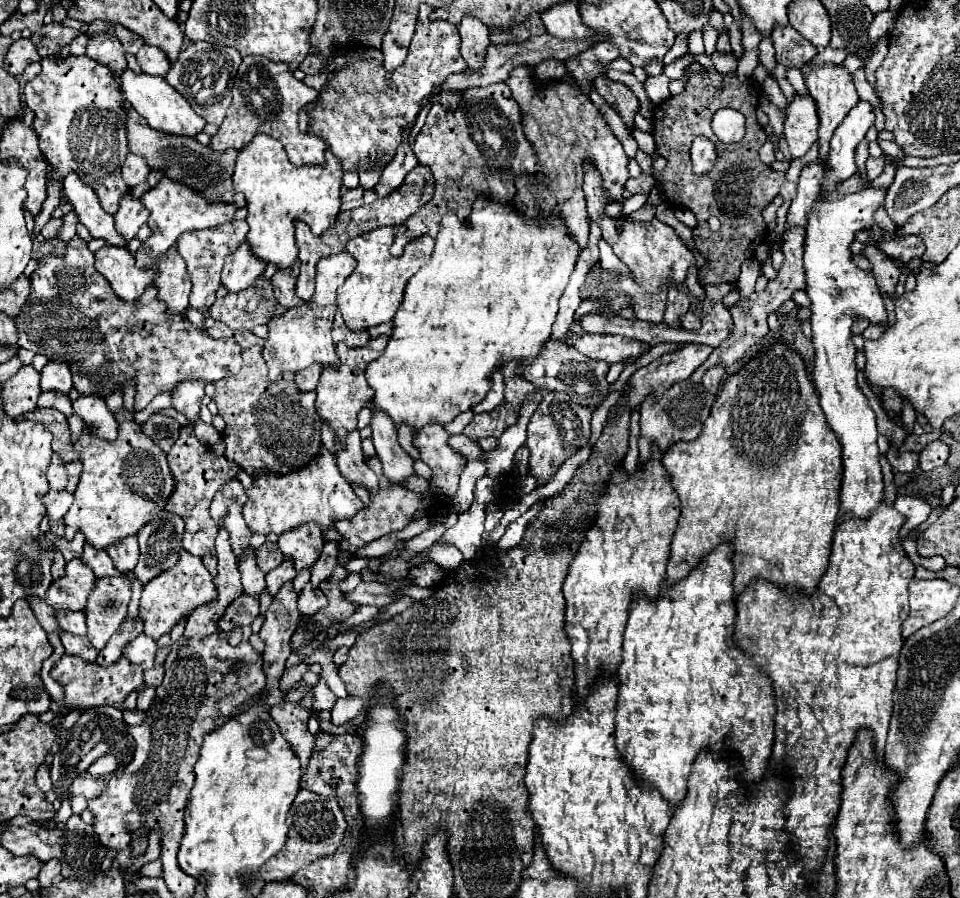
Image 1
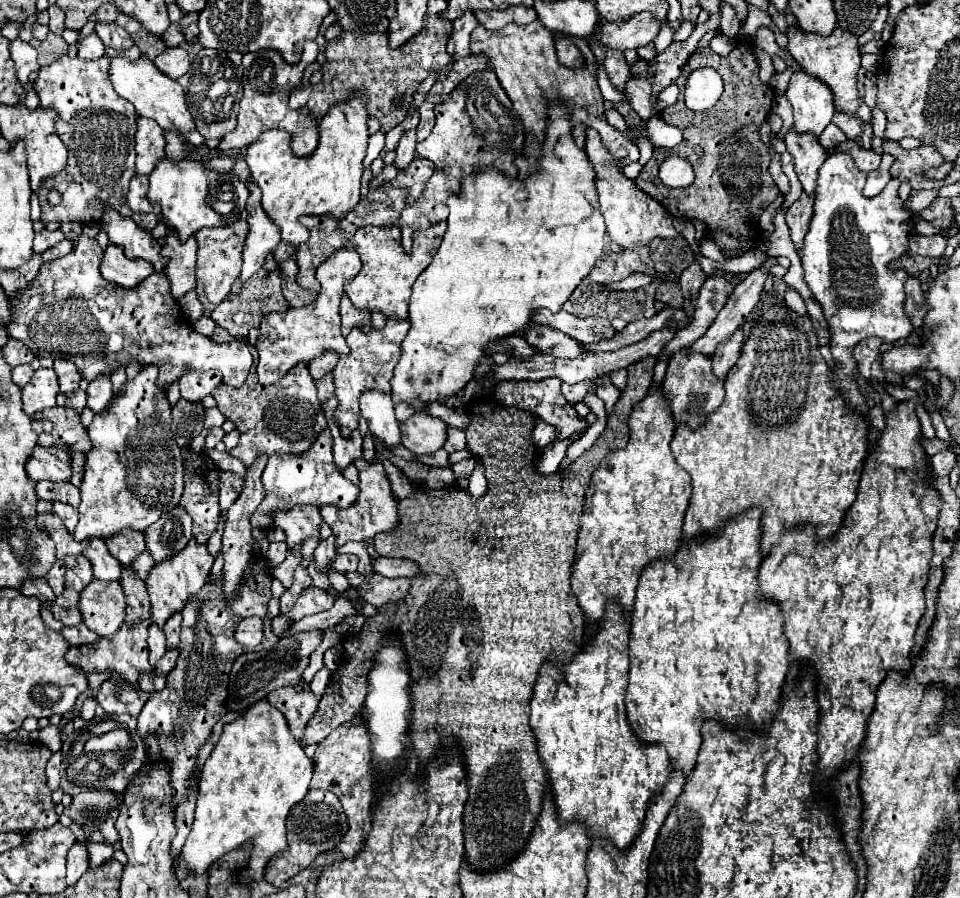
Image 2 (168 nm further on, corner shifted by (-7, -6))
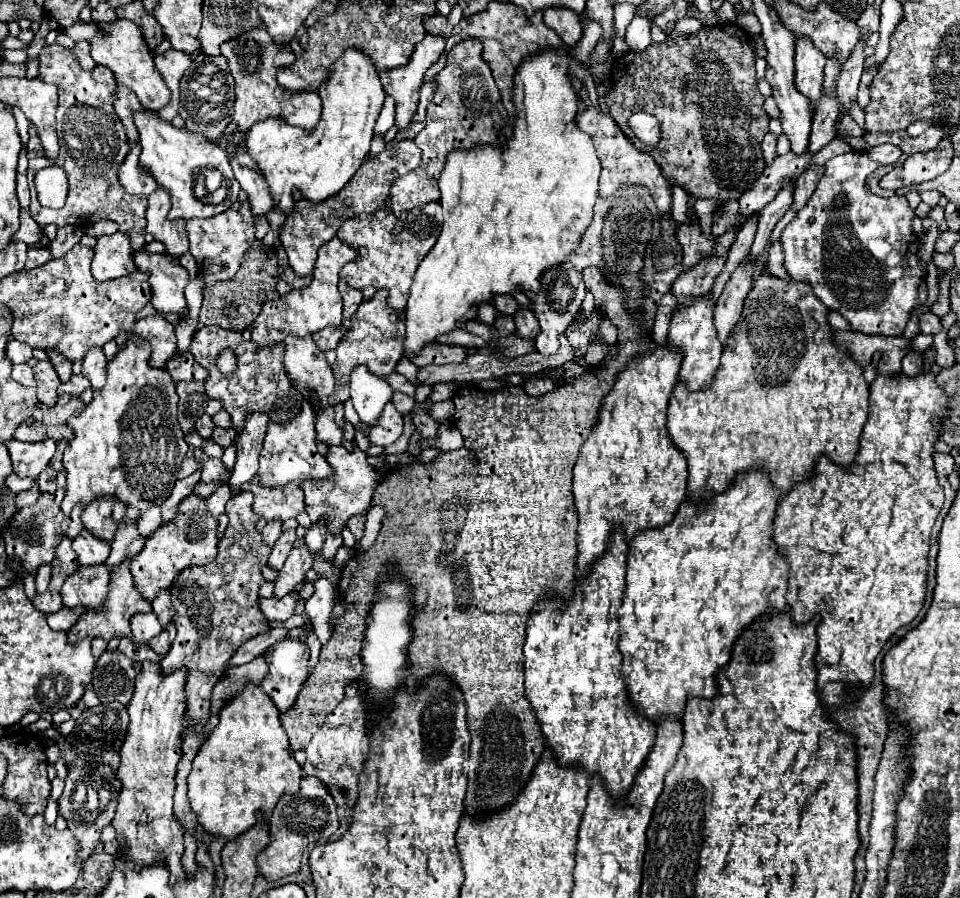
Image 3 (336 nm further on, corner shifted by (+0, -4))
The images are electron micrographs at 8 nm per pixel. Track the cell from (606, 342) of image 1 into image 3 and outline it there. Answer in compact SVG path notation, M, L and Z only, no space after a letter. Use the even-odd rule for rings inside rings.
M519 310L515 314L515 332L525 340L535 340L539 334L539 322L531 310Z

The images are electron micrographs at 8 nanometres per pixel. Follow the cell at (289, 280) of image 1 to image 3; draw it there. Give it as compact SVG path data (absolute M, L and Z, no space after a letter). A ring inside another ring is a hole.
M277 248L277 258L279 258L279 282L277 282L277 292L285 296L291 290L301 290L309 286L309 278L297 278L287 262L287 254L283 248Z

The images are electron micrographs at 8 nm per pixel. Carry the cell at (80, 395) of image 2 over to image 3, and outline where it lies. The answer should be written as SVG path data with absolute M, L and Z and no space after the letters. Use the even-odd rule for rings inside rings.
M79 374L79 376L71 376L71 380L69 380L67 384L61 384L61 386L57 388L57 394L59 394L59 396L61 396L61 394L79 396L79 394L81 394L83 390L87 390L87 388L89 388L89 380Z

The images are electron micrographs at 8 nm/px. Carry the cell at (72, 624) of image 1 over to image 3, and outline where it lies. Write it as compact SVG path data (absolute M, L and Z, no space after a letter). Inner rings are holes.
M43 592L43 594L37 594L37 598L33 600L33 604L45 616L47 614L55 614L55 612L59 612L63 608L63 602L61 602L61 594L59 592Z

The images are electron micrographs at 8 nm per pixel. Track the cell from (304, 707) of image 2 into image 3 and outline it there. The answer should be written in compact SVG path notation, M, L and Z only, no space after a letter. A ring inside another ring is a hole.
M285 638L265 652L269 674L261 682L261 690L273 704L287 712L299 698L299 690L307 680L309 648L297 638Z

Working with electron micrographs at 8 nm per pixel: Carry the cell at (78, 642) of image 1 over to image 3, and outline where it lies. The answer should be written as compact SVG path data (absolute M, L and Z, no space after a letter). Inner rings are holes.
M63 606L63 610L59 610L59 612L51 614L51 616L47 616L47 622L49 622L51 630L69 632L69 628L83 616L81 612L83 612L83 608L81 608L81 610L67 610L67 608Z

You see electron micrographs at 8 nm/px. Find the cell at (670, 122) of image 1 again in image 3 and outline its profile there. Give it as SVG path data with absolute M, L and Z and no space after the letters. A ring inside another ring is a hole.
M735 24L703 26L699 34L683 38L667 38L665 42L651 44L643 52L627 52L613 64L613 84L615 88L607 94L605 102L609 114L617 126L629 136L629 140L643 150L643 144L627 128L627 120L633 112L647 112L659 120L661 140L657 150L649 154L663 170L669 186L681 186L693 198L715 198L719 202L739 200L747 188L755 184L759 174L765 168L761 154L761 140L767 134L769 116L763 110L765 96L757 90L755 78L755 52L749 46L749 36ZM689 78L699 82L687 94L681 92L681 82Z

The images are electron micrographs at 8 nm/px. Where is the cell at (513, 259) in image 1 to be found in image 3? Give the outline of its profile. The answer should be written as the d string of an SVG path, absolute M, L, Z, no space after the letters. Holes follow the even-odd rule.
M553 50L547 52L539 52L531 58L527 58L517 74L515 74L515 108L517 108L517 120L515 120L515 132L513 132L513 140L509 140L509 144L505 148L497 148L497 146L475 146L471 150L453 150L447 156L447 164L443 168L443 174L439 176L439 190L441 190L441 206L443 206L443 228L441 234L437 238L437 244L431 248L431 252L423 258L423 262L419 264L413 284L411 284L411 294L405 306L405 326L407 326L407 334L405 334L405 350L409 350L411 354L419 354L419 350L423 350L429 342L435 342L437 336L441 334L449 334L451 330L457 330L459 326L477 320L477 310L479 304L483 302L493 302L493 296L497 294L505 294L511 296L513 292L537 292L541 286L541 278L543 272L559 266L567 260L569 254L575 252L575 248L581 244L583 232L589 228L589 224L593 222L593 206L597 200L597 182L599 182L599 172L601 172L601 164L599 158L595 154L593 142L591 138L581 132L575 126L575 116L577 116L577 98L575 98L575 90L571 86L571 80L567 76L567 64L569 60Z

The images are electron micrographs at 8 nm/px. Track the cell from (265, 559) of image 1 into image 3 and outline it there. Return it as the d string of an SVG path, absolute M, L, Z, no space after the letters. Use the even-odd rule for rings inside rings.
M269 522L265 528L263 528L263 544L265 546L273 546L277 542L277 538L281 536L281 522Z

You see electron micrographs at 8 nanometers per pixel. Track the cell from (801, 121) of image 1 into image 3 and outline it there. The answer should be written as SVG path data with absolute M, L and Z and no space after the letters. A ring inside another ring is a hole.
M801 38L795 44L795 88L811 102L811 112L815 112L817 100L823 96L823 68L827 58L811 44L811 40Z

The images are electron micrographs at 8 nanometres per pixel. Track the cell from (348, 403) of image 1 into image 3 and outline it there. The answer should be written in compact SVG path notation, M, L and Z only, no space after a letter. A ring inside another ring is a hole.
M377 290L377 294L371 300L365 300L359 310L355 312L355 318L351 318L351 328L343 334L339 346L337 346L337 364L333 368L337 388L333 396L329 398L331 406L337 406L339 402L345 402L349 398L349 374L357 366L367 366L371 374L379 378L387 378L401 354L403 354L403 338L405 338L405 312L403 310L393 310L387 306L387 290Z

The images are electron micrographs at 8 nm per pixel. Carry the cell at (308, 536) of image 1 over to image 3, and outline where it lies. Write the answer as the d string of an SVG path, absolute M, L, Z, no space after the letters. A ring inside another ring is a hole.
M255 478L247 486L243 486L243 490L255 494L253 510L259 518L263 518L267 522L289 520L305 510L305 496L303 496L303 490L297 486L263 488L263 486L259 486L259 482Z

